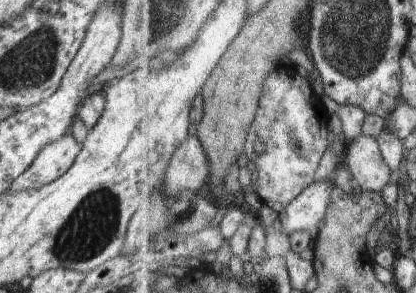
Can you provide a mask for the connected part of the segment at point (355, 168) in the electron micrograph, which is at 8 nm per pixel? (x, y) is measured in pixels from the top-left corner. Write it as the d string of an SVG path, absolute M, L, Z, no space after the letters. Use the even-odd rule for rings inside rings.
M364 133L350 142L347 164L362 191L383 192L396 173L382 153L380 139Z

